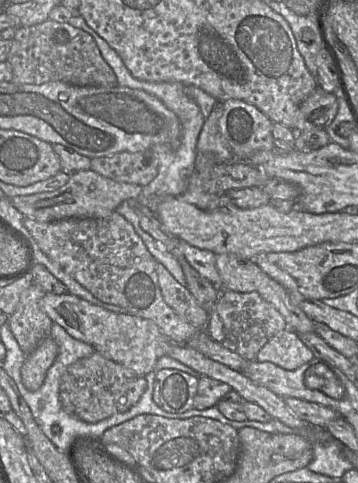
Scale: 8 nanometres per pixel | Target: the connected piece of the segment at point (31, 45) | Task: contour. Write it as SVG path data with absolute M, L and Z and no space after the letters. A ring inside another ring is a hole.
M47 19L39 24L16 28L7 61L12 67L12 81L15 83L37 85L61 81L75 86L118 85L113 69L103 58L93 37L68 22Z

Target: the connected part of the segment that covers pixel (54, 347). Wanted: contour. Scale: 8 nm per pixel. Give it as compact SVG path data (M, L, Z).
M46 337L30 354L21 368L24 386L29 391L37 391L43 385L48 369L58 355L58 345L55 340Z

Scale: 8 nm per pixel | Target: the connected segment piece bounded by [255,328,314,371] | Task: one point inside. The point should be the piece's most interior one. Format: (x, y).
(285, 350)

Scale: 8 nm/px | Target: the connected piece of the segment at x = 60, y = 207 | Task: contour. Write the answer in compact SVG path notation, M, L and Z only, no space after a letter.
M81 170L70 175L68 182L54 190L9 198L24 217L37 222L52 222L69 218L104 218L125 200L138 198L142 186L118 182L92 170Z

